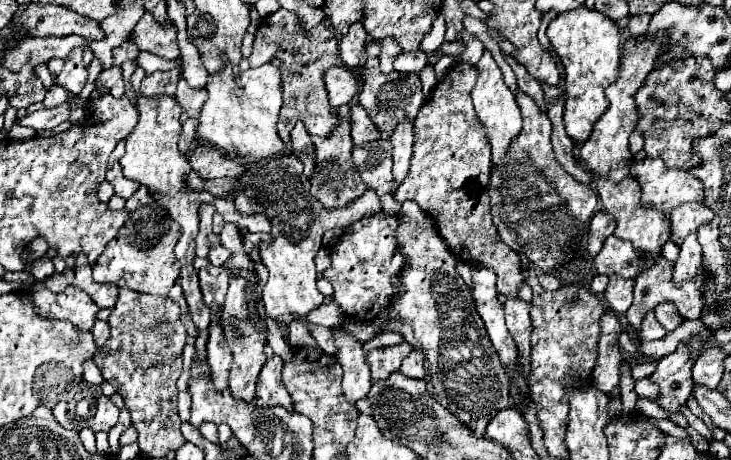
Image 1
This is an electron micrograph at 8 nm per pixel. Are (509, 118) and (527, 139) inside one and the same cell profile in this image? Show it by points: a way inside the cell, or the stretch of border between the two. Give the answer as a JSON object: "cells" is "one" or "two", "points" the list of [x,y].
{"cells":"two","points":[[493,165],[499,165],[503,161],[512,140],[522,130],[523,118],[515,95]]}

